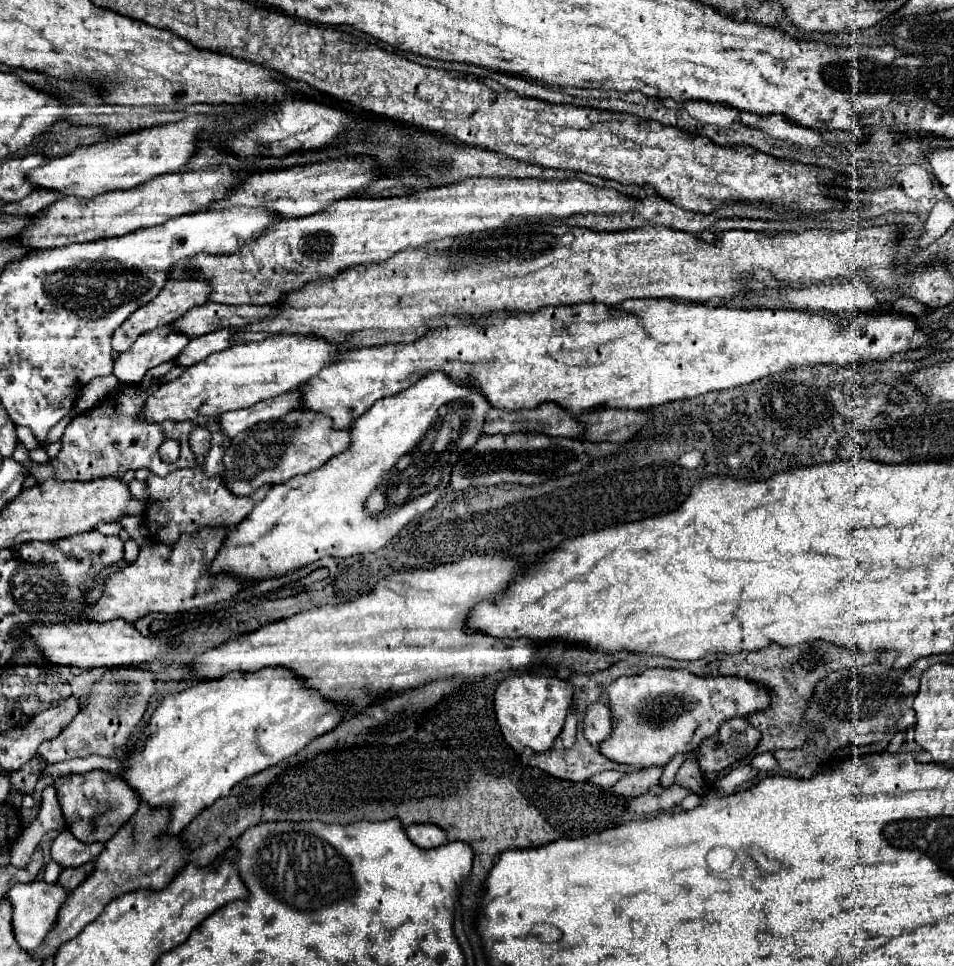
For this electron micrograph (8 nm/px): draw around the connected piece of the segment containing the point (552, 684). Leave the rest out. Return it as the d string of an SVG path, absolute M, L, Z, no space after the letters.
M518 672L504 678L494 694L494 708L500 732L510 748L522 754L524 748L534 752L546 752L558 738L568 708L572 702L572 686L556 676L542 676L536 672Z

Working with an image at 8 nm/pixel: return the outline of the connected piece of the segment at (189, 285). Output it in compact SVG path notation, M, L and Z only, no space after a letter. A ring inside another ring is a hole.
M170 280L170 282L166 282L166 286L162 288L162 292L158 292L156 298L152 298L146 306L140 306L134 314L130 314L130 318L126 318L126 322L122 322L122 326L118 326L118 330L114 330L112 348L116 352L128 350L140 334L144 334L144 332L148 332L156 326L166 326L166 324L174 322L176 318L184 316L190 308L206 304L208 302L208 292L210 292L210 284L198 282L198 280L180 280L180 282Z

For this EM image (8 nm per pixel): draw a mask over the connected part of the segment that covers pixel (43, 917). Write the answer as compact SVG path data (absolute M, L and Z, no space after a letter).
M34 880L30 884L16 884L6 892L6 900L12 904L12 930L16 936L16 942L24 950L34 950L38 948L46 934L52 930L52 924L56 922L58 910L64 904L68 892L60 888L58 884L48 884L44 880Z

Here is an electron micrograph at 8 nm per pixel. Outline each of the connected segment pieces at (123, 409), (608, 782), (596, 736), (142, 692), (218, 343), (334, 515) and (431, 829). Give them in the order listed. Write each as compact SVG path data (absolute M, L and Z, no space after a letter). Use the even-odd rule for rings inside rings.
M158 380L152 382L152 386L148 390L140 390L140 386L136 384L126 384L126 386L118 386L112 394L108 394L102 402L98 402L94 408L82 412L80 416L76 416L64 430L62 436L62 450L60 454L50 460L48 464L36 464L28 458L28 450L24 446L16 446L14 452L14 460L28 466L30 474L38 480L44 482L48 478L56 478L56 480L98 480L98 478L122 478L128 470L138 470L138 468L146 468L158 476L164 476L172 470L178 468L188 468L196 464L196 456L190 450L190 432L196 424L208 426L208 422L212 422L210 426L210 450L204 458L204 470L210 476L220 476L224 472L222 466L222 456L226 452L226 448L230 446L230 440L222 434L222 430L218 428L216 420L208 420L208 418L198 418L196 422L164 422L164 424L148 424L148 422L138 422L138 414L144 406L144 400L150 392L154 392L158 388ZM172 438L180 444L180 458L174 464L166 464L160 460L158 456L158 448L160 444Z
M602 772L602 774L594 774L594 778L588 778L588 782L596 782L598 788L610 788L614 782L618 782L622 778L624 772Z
M594 702L586 708L584 714L584 738L592 742L592 746L598 746L602 740L606 740L612 732L612 714L606 704Z
M132 667L107 668L98 682L92 684L90 696L84 708L78 712L78 716L56 738L42 742L38 754L46 758L48 764L56 764L72 758L84 758L90 754L108 756L116 760L126 758L126 744L130 742L132 732L138 728L138 722L146 712L146 702L158 688L158 684L159 681L156 680L156 674L153 672Z
M218 328L214 332L202 334L198 338L190 340L190 346L186 346L186 350L182 350L182 354L178 354L178 358L174 358L174 362L178 362L178 366L192 366L196 362L202 362L208 354L226 350L232 346L232 332L226 328Z
M442 372L426 374L408 390L402 390L394 396L386 396L378 400L362 418L350 426L350 446L342 454L336 454L314 470L312 474L296 476L286 484L272 486L270 492L254 506L252 514L246 516L236 528L226 534L226 542L222 542L210 570L226 572L236 576L242 582L262 582L268 578L280 578L292 570L304 568L324 556L332 558L350 558L356 554L376 552L386 546L414 516L428 512L438 496L448 488L450 472L462 450L468 450L482 434L484 414L490 410L490 404L478 390L456 386L454 380L446 378ZM382 488L392 496L392 504L396 508L386 514L370 514L366 510L368 496Z
M410 824L406 826L408 838L420 848L436 848L446 842L446 832L436 824Z

